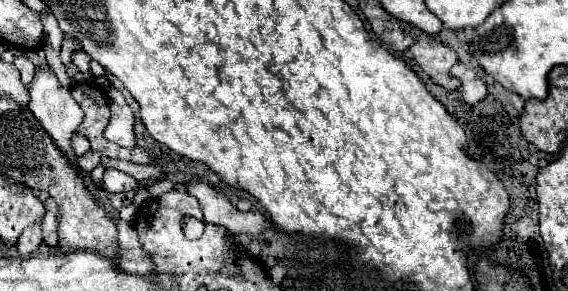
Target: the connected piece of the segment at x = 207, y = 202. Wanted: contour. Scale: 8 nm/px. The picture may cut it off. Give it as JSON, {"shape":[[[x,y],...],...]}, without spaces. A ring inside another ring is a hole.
{"shape":[[[190,181],[186,183],[186,191],[198,199],[206,223],[218,223],[234,235],[246,233],[254,237],[258,237],[266,227],[270,227],[270,223],[262,213],[238,211],[222,193],[214,191],[208,183]]]}

